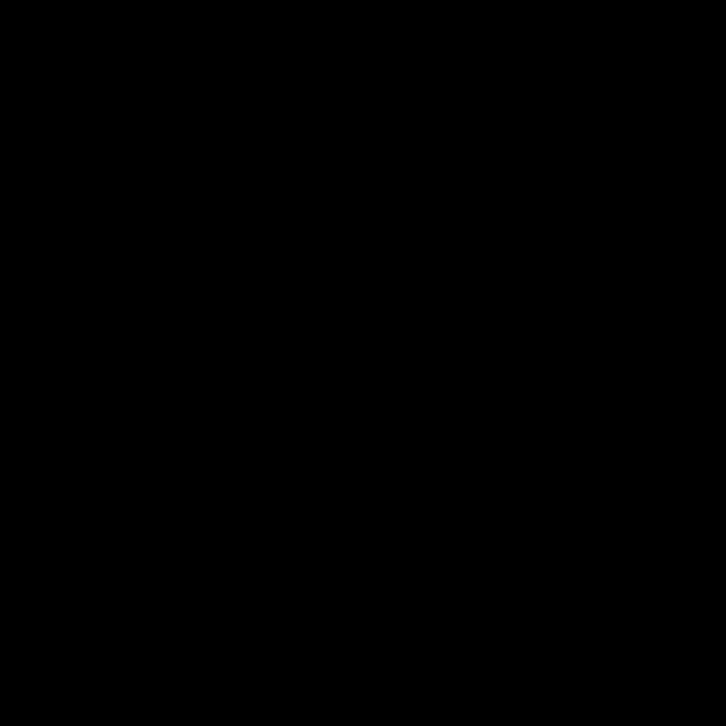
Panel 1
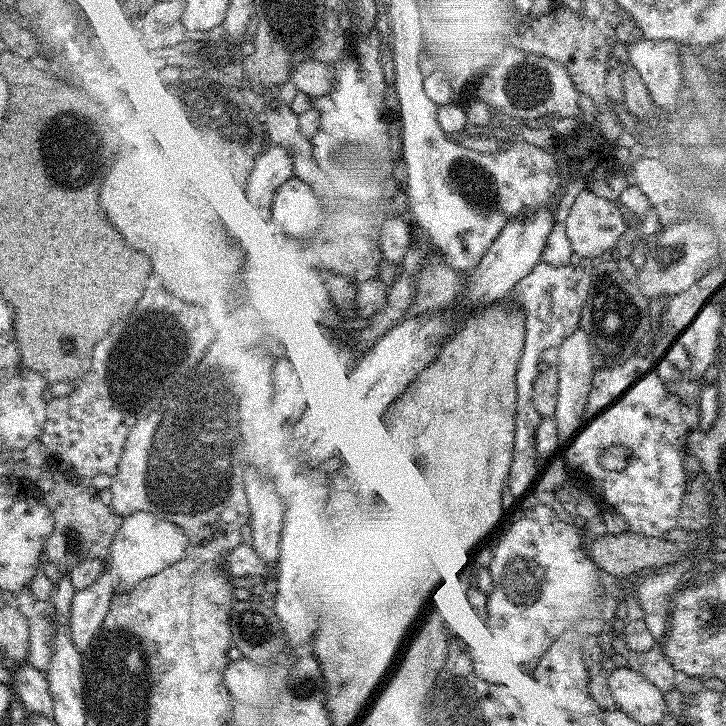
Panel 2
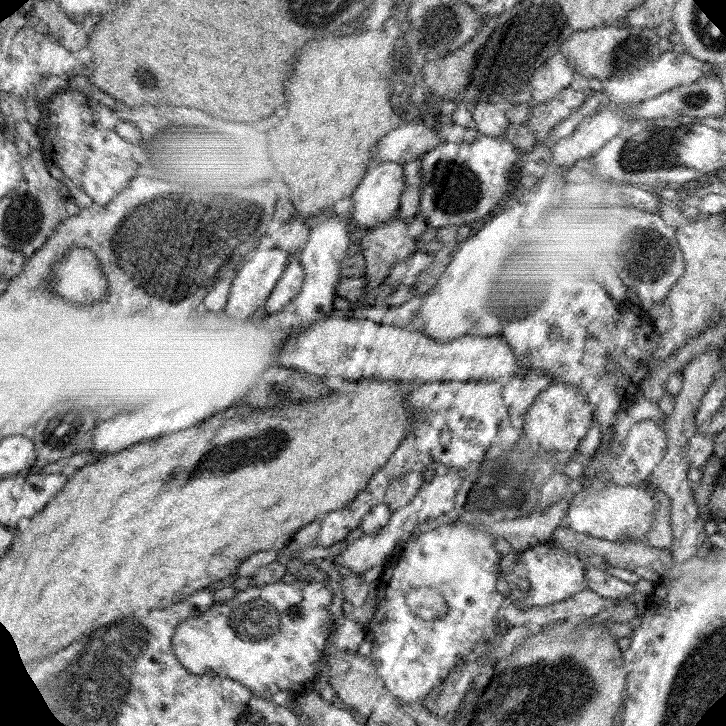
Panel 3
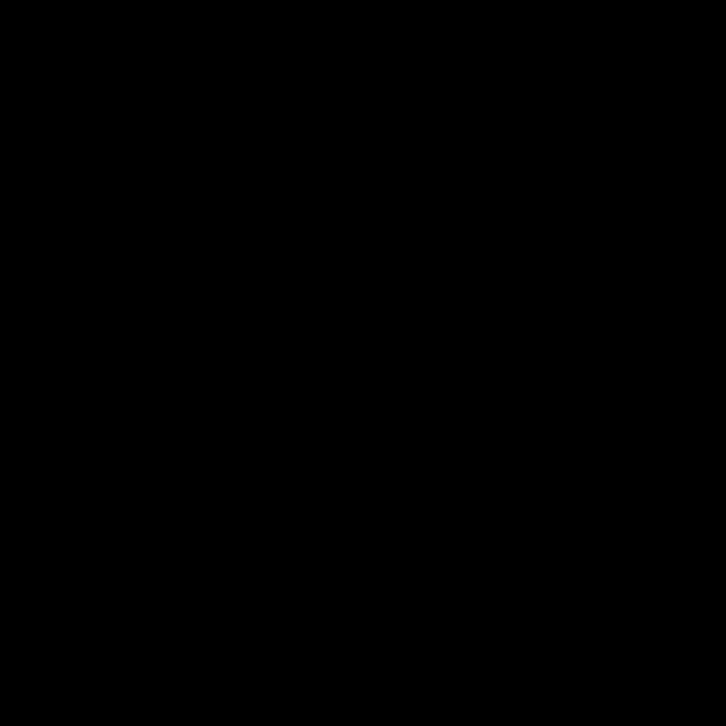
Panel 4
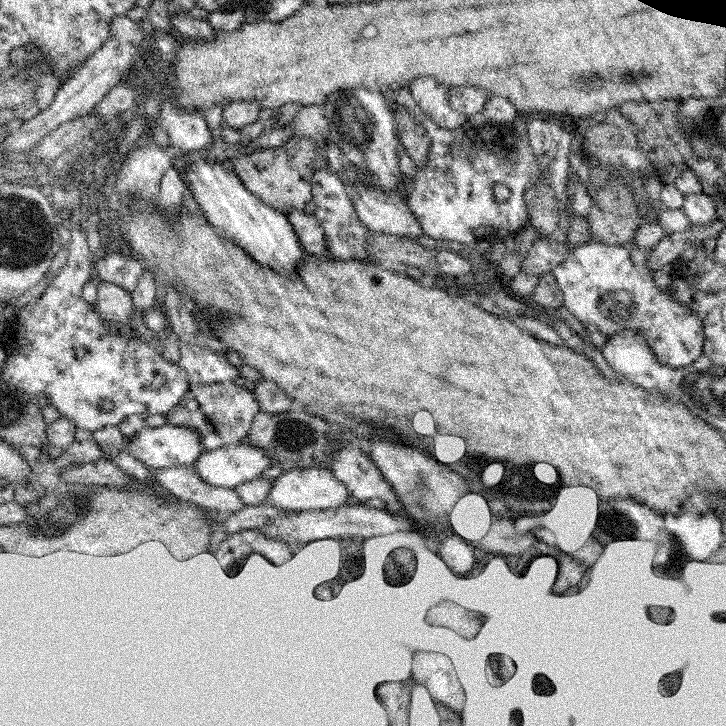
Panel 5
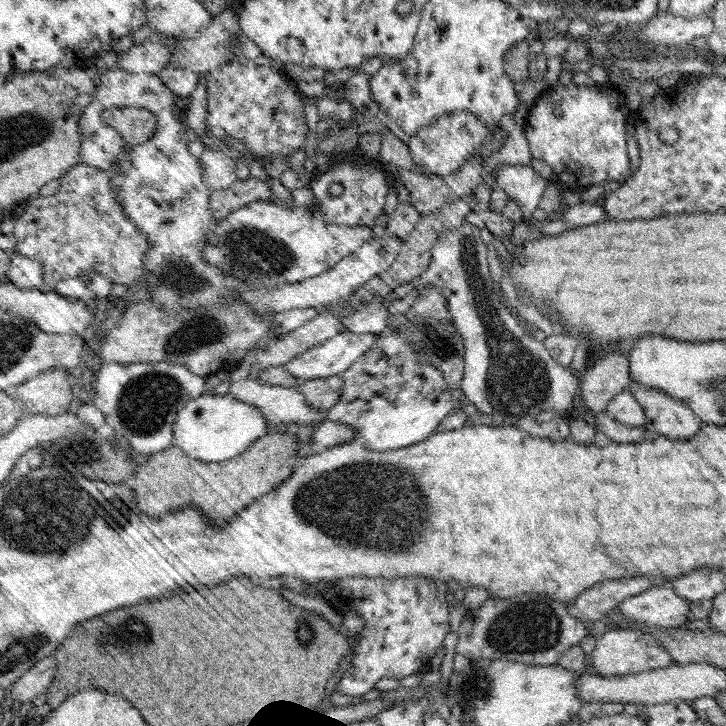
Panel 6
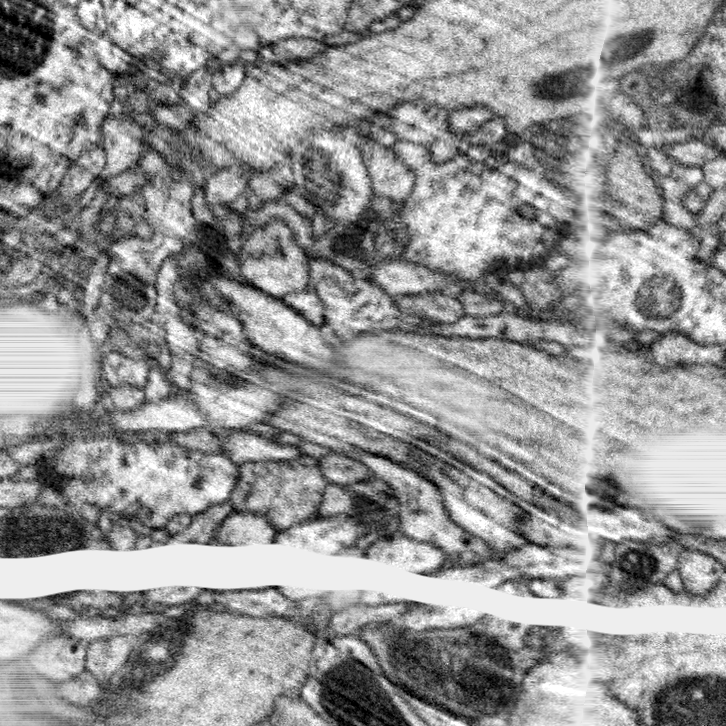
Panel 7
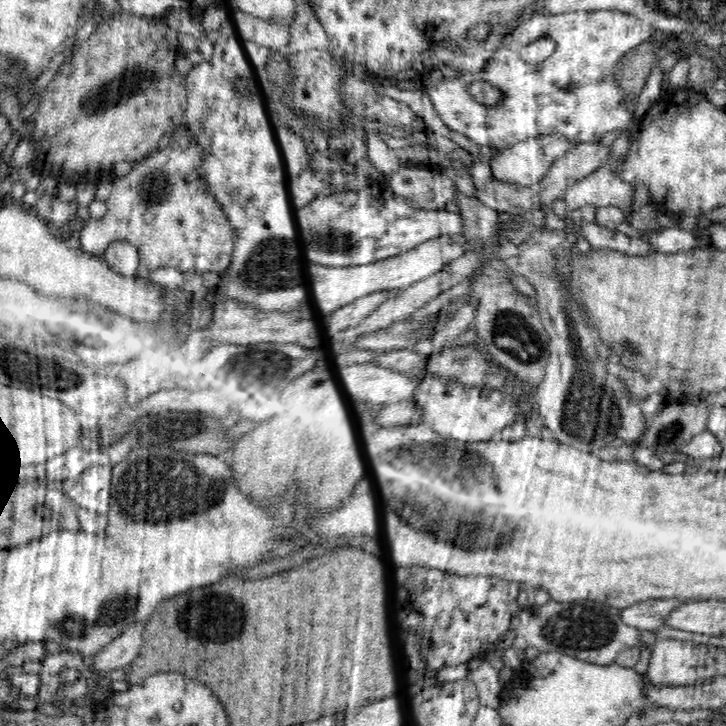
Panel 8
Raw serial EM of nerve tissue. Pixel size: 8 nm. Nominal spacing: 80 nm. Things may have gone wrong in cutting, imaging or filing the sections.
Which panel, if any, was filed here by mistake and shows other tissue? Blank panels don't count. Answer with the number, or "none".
none

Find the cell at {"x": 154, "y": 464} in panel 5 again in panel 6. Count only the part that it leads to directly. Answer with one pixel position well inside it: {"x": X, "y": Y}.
{"x": 212, "y": 428}

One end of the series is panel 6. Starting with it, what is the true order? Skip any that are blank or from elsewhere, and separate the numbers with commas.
6, 8, 3, 2, 7, 5

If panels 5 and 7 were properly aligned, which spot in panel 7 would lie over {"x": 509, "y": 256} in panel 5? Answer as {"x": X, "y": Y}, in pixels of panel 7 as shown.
{"x": 526, "y": 284}

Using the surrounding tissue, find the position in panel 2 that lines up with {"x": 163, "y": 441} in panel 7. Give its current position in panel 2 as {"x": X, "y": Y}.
{"x": 391, "y": 122}

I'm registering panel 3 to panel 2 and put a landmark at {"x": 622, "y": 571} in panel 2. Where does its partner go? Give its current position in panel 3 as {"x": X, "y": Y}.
{"x": 339, "y": 687}

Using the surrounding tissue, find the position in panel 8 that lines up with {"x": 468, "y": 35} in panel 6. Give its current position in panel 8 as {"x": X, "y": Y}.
{"x": 573, "y": 50}

